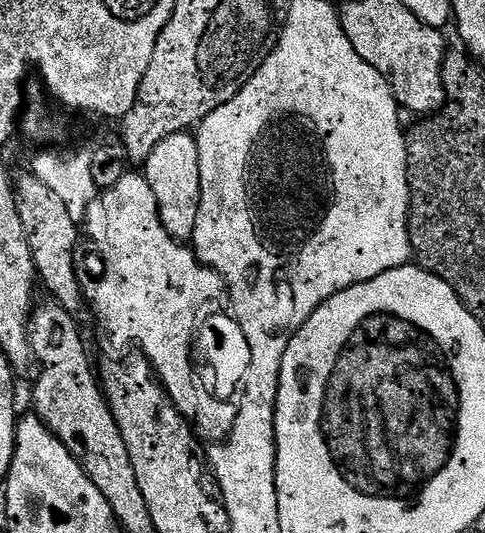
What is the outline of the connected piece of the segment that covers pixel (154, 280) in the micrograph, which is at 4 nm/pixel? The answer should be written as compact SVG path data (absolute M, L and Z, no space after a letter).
M127 172L119 180L119 184L98 193L85 213L83 234L93 241L93 246L101 257L101 275L97 279L86 277L83 282L85 300L88 309L93 309L93 314L97 317L98 328L117 346L134 342L137 345L134 347L153 365L157 381L164 386L165 393L180 414L191 423L194 431L200 437L202 434L209 444L224 442L233 430L233 421L237 418L236 409L212 397L199 381L192 358L199 319L206 312L220 307L217 306L220 302L228 303L229 290L224 280L211 267L203 266L184 241L171 237L167 228L163 228L155 194L151 192L151 184L147 184L145 175L141 172Z

